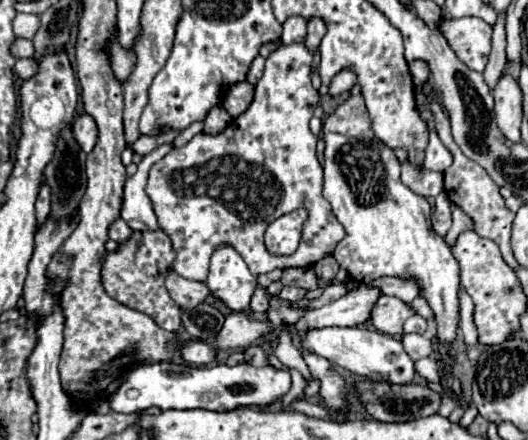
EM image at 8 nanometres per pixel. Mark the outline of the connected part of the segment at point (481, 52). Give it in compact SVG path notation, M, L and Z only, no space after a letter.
M479 17L441 19L439 31L447 37L455 55L475 71L483 71L491 51L491 25Z

